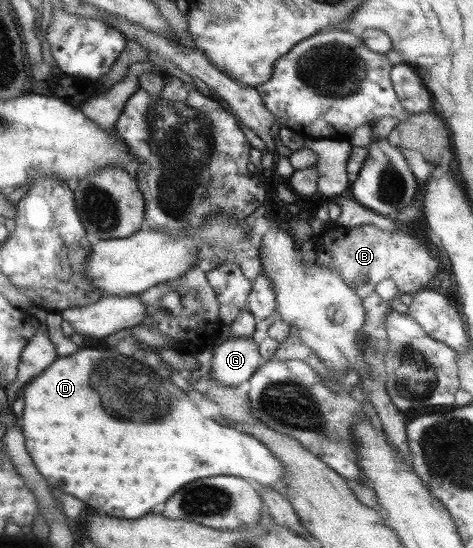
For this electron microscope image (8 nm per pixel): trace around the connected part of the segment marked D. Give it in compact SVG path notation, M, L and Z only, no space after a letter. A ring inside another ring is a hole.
M105 348L104 351L82 349L68 357L57 356L48 369L25 384L22 397L24 413L17 423L22 427L26 451L38 473L50 487L80 499L104 515L138 519L154 505L164 503L180 485L219 475L243 477L253 485L278 490L286 498L281 480L283 469L263 444L241 431L204 418L193 402L186 398L185 392L171 388L169 379L164 379L130 356L122 356ZM108 413L124 415L122 419L130 423L118 421Z

